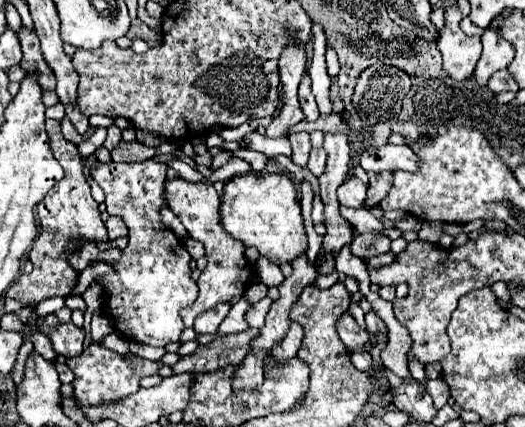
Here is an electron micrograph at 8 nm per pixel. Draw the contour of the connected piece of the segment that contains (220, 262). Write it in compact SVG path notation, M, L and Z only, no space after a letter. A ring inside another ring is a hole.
M174 177L174 179L166 179L164 185L166 185L166 201L168 201L168 207L172 209L172 213L188 229L188 235L202 241L206 247L208 265L196 281L200 295L190 307L182 309L184 327L192 327L194 319L202 311L208 311L210 307L214 307L214 303L226 303L232 297L242 295L250 287L250 283L254 279L254 271L252 271L248 259L244 257L244 245L238 243L236 239L232 239L230 235L226 235L224 227L220 225L220 221L218 221L220 195L208 181L186 181L182 177Z

